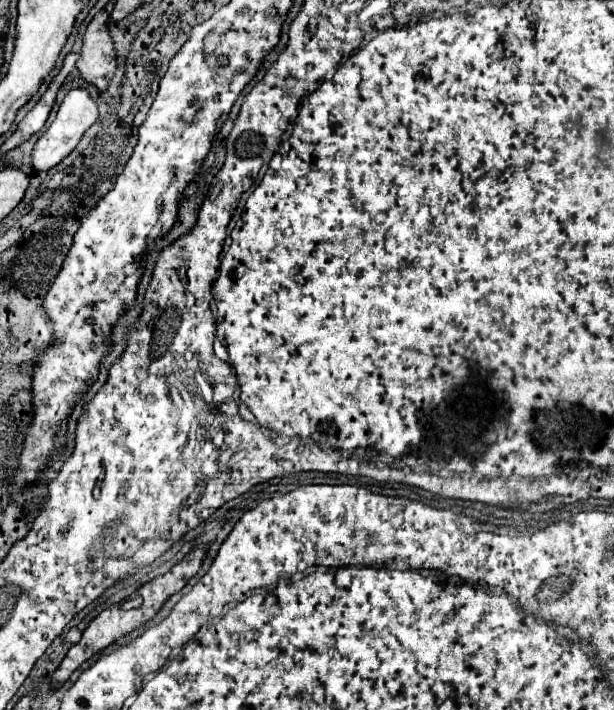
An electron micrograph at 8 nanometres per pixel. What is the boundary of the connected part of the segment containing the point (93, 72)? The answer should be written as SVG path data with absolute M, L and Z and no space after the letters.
M110 1L90 21L86 35L84 35L82 55L76 63L82 79L96 85L98 91L106 91L116 71L116 49L114 49L114 41L108 31L112 9L114 9L114 1Z

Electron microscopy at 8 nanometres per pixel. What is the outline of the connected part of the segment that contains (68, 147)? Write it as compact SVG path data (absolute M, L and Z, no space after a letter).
M72 89L68 91L68 95L64 97L58 115L54 119L54 123L48 127L48 131L38 139L34 151L32 151L32 163L36 171L48 171L52 167L56 167L66 155L70 155L78 141L82 139L82 135L86 133L86 129L90 125L94 125L98 121L98 105L96 101L90 97L90 93L86 89Z

